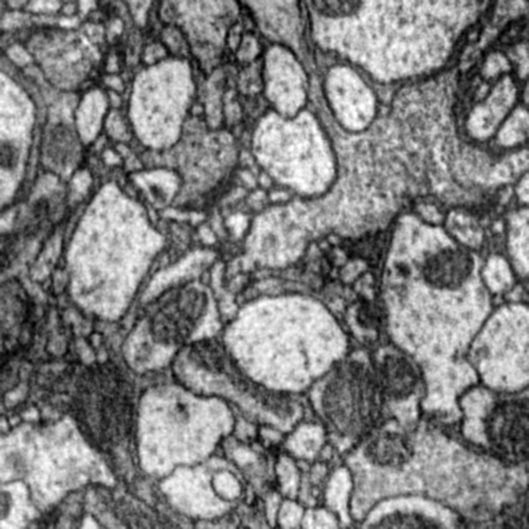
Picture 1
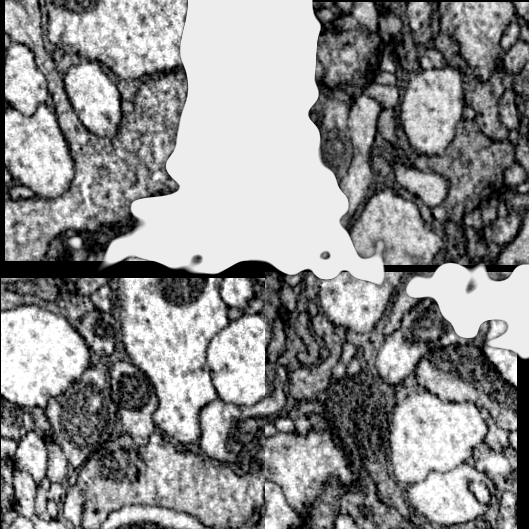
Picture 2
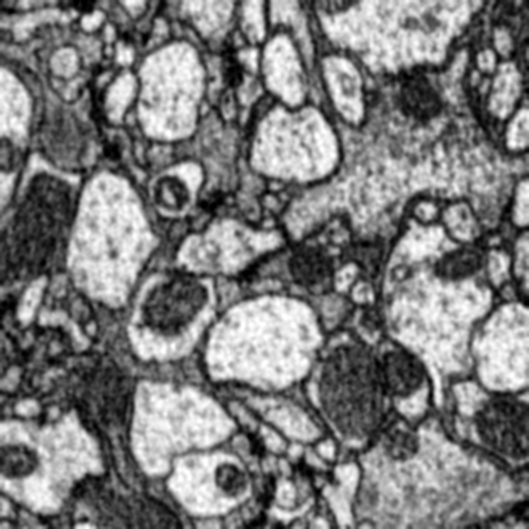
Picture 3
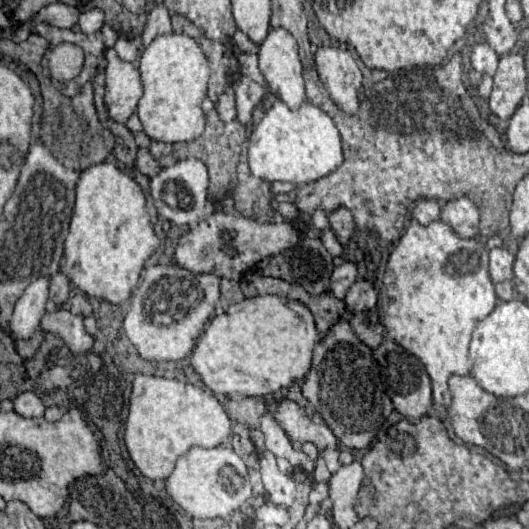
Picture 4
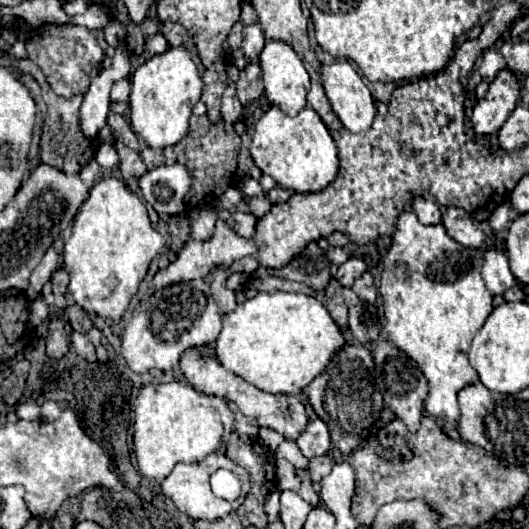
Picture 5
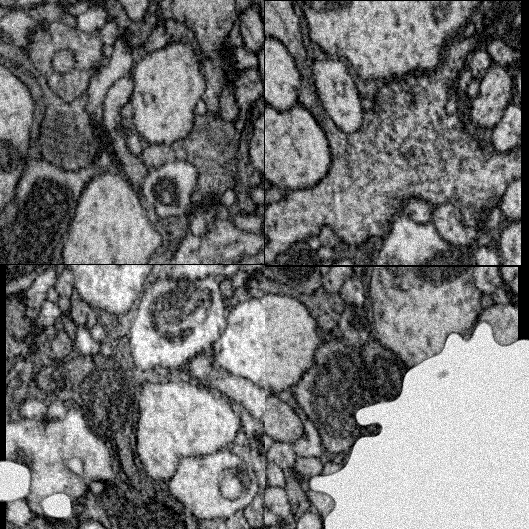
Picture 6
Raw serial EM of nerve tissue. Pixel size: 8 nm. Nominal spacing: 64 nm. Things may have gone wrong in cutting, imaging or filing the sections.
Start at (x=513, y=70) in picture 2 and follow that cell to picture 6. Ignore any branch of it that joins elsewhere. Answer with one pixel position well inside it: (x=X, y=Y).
(x=253, y=31)

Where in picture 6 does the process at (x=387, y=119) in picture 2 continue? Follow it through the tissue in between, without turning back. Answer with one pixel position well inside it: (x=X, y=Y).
(x=133, y=140)

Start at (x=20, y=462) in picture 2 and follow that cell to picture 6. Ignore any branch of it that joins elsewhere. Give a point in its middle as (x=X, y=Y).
(x=310, y=446)

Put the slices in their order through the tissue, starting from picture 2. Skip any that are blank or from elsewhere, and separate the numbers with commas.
2, 1, 5, 6, 3, 4

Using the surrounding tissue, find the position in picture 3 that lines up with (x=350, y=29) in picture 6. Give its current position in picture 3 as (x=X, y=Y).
(x=359, y=29)

